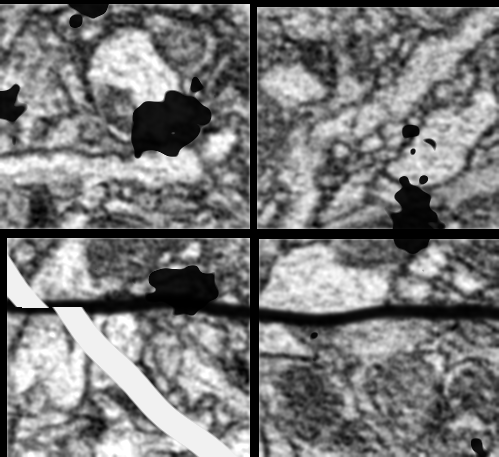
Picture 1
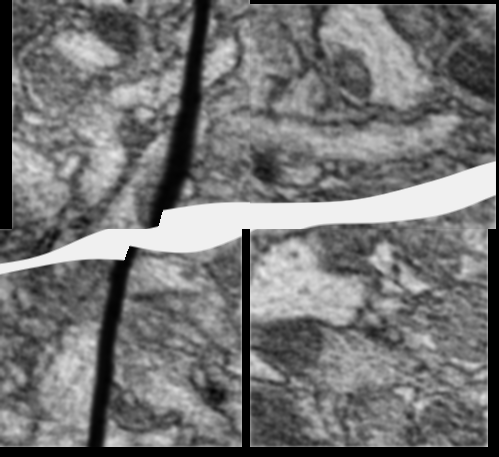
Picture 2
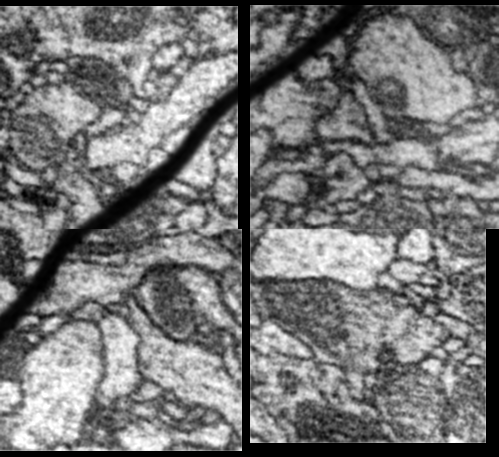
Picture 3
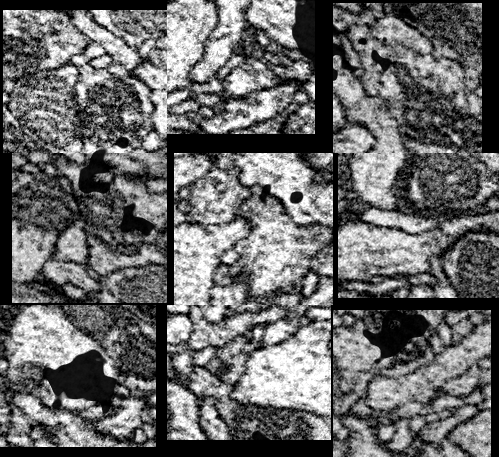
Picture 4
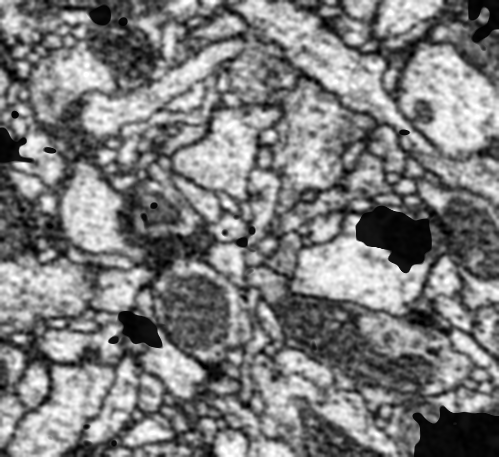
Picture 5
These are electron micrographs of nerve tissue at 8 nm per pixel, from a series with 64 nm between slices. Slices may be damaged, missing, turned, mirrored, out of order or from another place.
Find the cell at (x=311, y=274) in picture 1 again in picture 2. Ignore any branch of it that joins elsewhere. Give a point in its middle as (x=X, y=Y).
(x=329, y=284)

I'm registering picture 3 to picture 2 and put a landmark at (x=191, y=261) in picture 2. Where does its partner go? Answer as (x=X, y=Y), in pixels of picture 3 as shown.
(x=201, y=234)

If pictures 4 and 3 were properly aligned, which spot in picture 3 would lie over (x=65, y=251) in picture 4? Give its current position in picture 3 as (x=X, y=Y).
(x=411, y=254)

